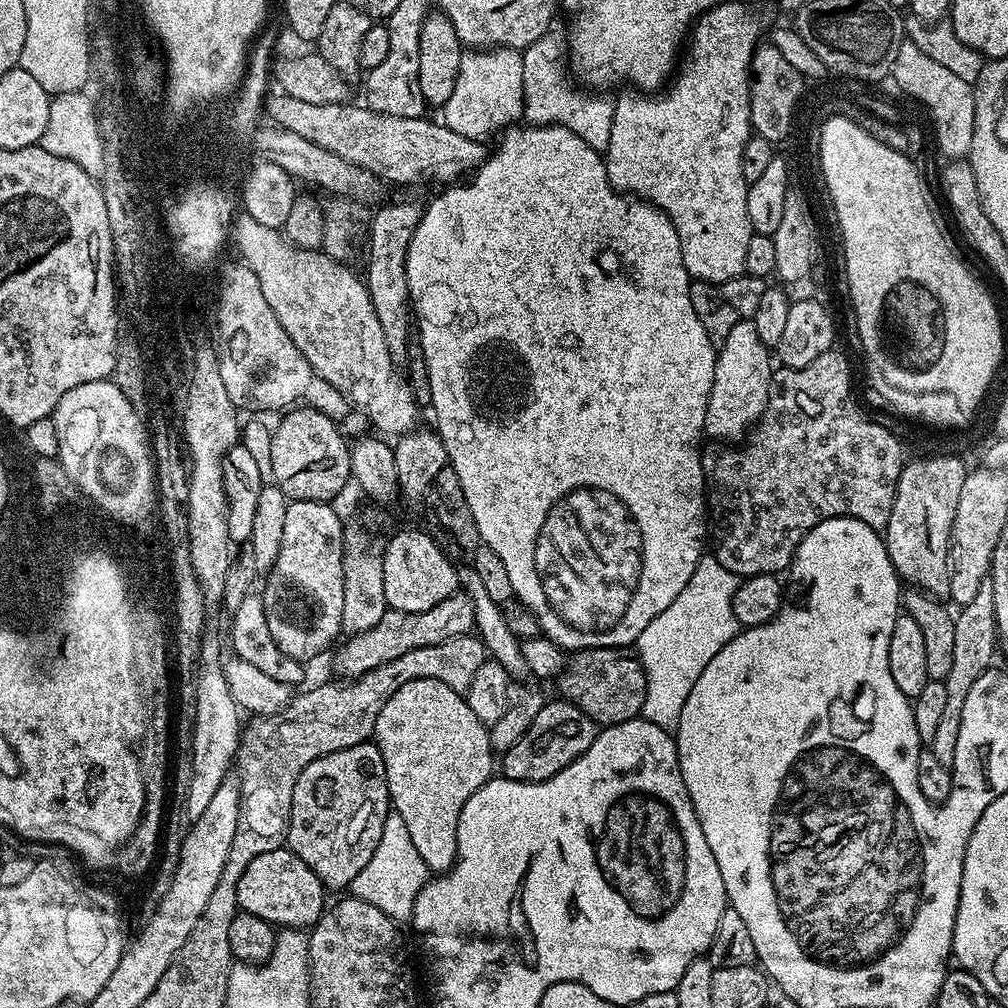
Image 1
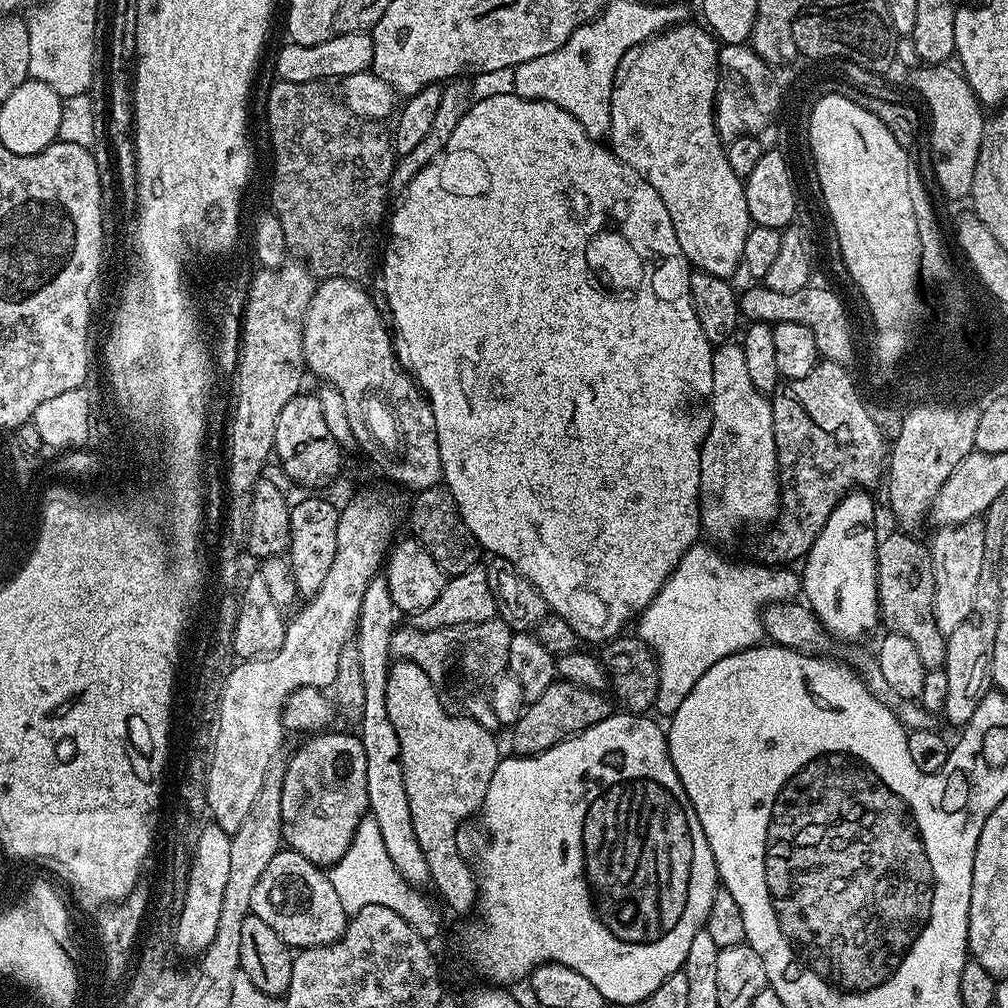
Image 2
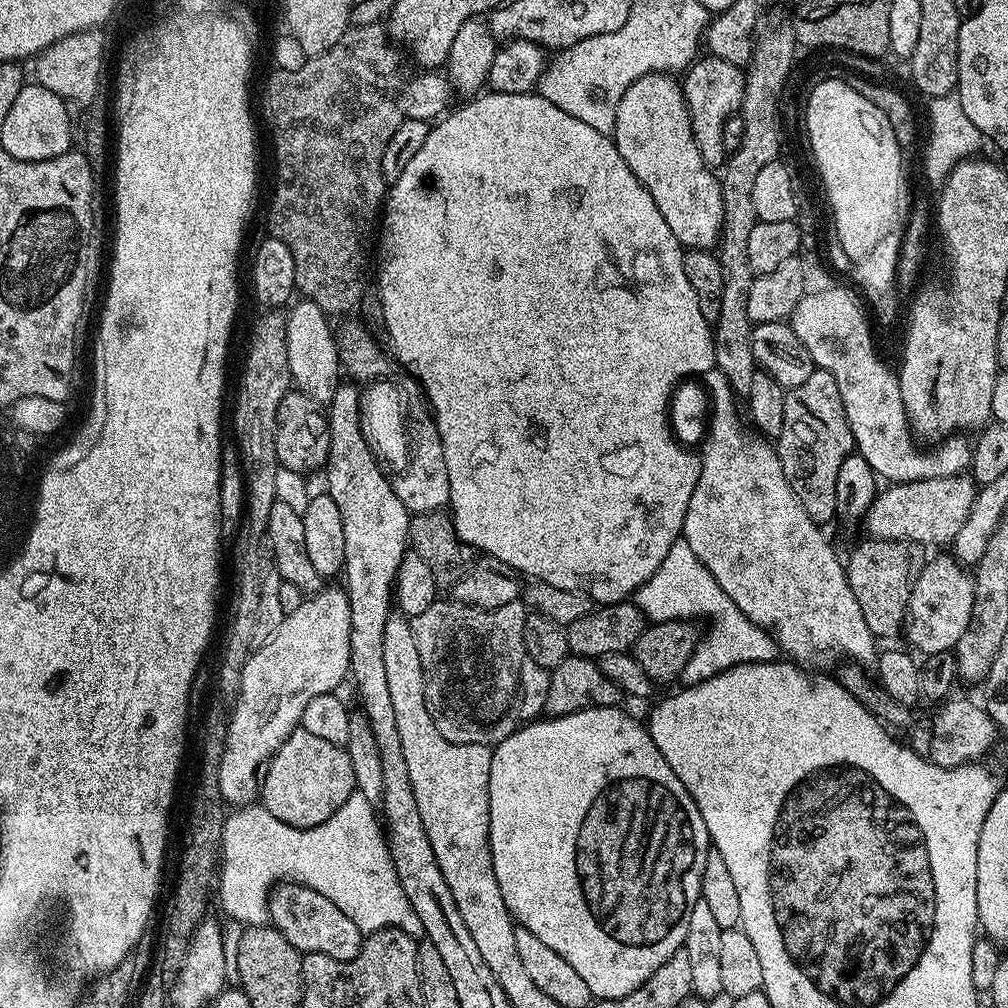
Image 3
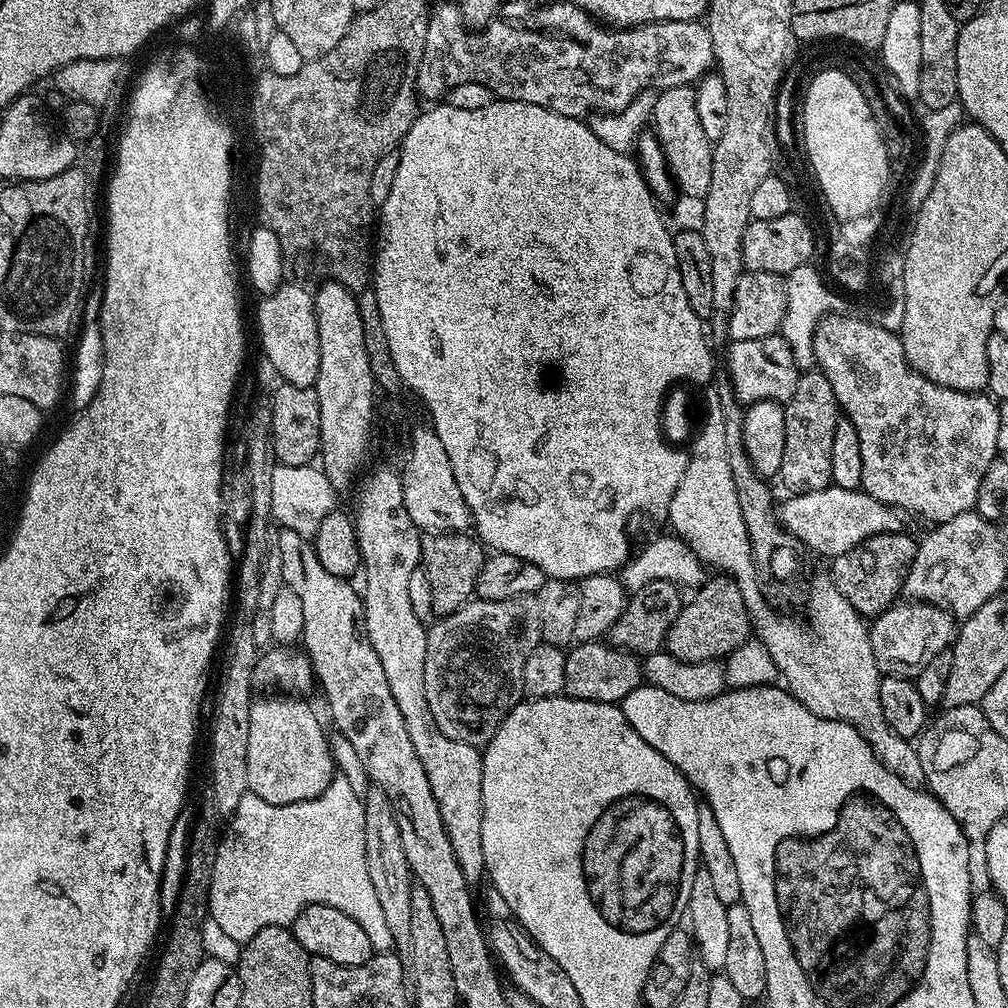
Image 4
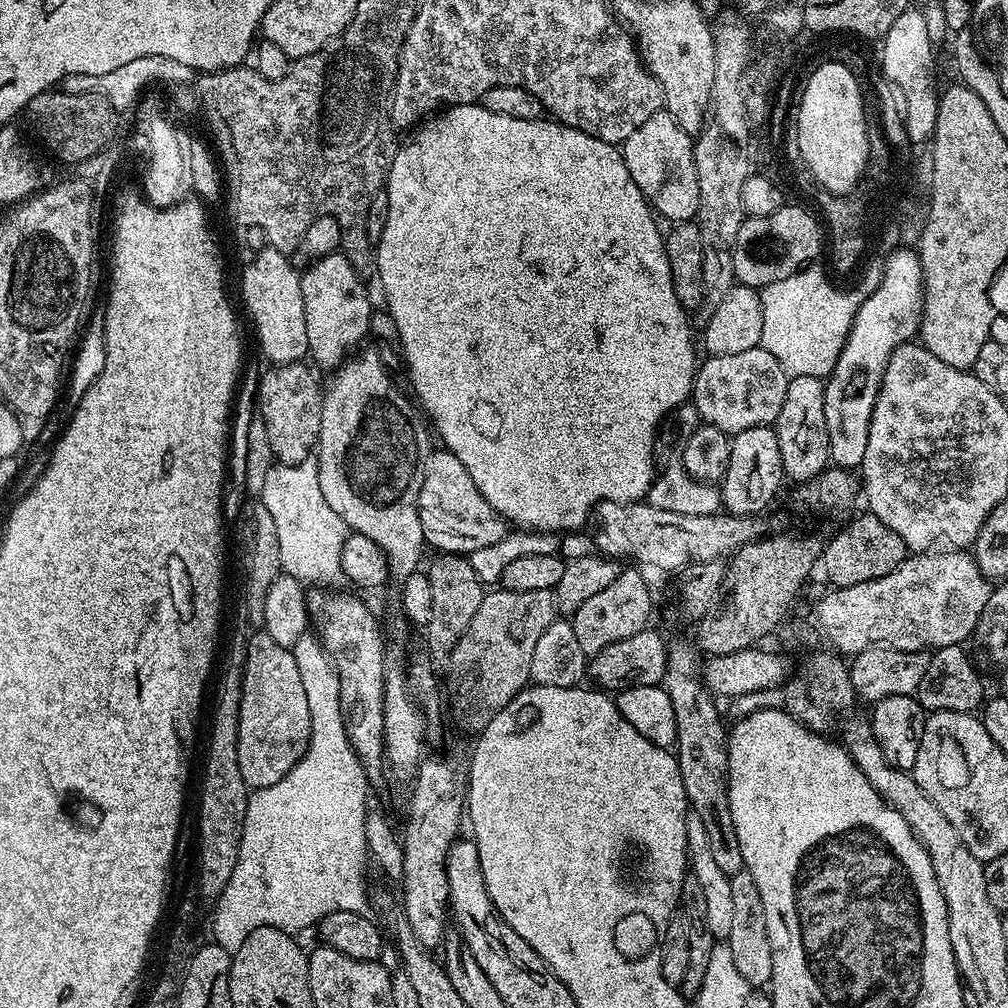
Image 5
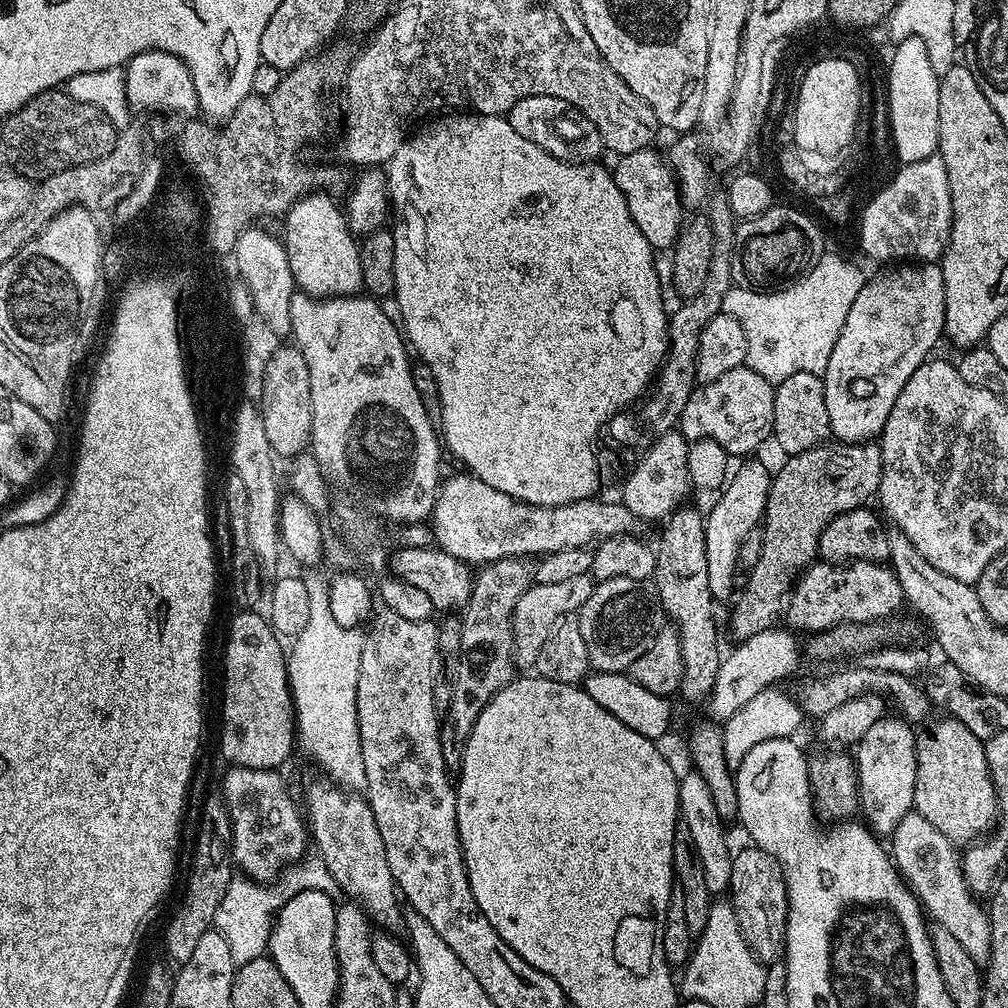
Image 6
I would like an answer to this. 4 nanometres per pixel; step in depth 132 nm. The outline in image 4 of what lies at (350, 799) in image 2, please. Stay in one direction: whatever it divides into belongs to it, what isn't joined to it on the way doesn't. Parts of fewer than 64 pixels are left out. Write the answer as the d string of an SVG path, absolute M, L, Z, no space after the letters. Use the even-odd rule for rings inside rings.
M271 695L253 699L250 710L250 742L246 742L246 774L248 790L258 798L271 804L293 804L320 796L330 786L332 777L337 775L336 764L332 760L329 733L324 733L316 712L304 698L280 698L271 700Z

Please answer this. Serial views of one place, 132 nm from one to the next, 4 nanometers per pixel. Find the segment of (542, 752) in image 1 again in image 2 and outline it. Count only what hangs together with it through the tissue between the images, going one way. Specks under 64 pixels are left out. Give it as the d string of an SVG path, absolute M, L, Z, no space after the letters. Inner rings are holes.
M557 679L555 684L543 692L542 698L531 701L517 718L511 729L511 751L517 756L537 756L539 752L550 750L550 746L577 736L582 730L602 722L602 718L610 718L613 711L614 700L611 695L586 690L582 686L574 686L570 682Z

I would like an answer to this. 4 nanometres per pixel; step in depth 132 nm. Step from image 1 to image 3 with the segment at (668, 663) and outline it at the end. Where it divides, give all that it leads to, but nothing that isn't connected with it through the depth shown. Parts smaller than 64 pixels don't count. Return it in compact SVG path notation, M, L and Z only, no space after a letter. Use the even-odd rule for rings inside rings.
M682 538L670 546L666 558L662 558L662 566L634 593L634 603L645 617L652 622L667 620L709 620L712 629L699 637L694 654L690 654L690 662L682 670L679 683L687 686L701 684L706 678L714 678L714 674L722 674L722 670L730 670L739 664L757 664L777 659L778 645L771 631L750 622L734 602L714 582L714 574L702 566L698 554L690 550L690 546Z

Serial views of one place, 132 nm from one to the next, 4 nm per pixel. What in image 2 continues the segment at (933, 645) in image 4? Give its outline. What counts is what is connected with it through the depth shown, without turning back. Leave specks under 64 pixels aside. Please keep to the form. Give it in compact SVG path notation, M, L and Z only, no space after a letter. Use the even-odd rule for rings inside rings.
M983 519L968 520L964 524L940 526L935 529L936 537L930 540L932 569L934 570L934 618L938 630L942 633L953 632L966 622L974 606L974 594L978 594L978 578L982 574L982 558L986 548L986 534Z

